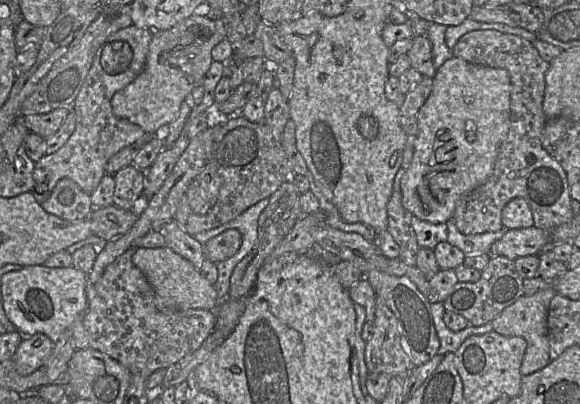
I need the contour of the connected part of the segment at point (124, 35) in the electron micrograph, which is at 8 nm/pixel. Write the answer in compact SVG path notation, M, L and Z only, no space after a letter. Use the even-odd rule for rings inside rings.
M131 24L110 35L97 50L83 86L73 103L72 109L77 118L74 132L61 148L35 162L33 170L34 186L31 193L40 204L49 198L55 185L62 178L73 180L84 192L91 194L106 174L105 167L108 160L119 150L135 143L144 136L145 131L139 125L114 115L111 99L117 91L133 82L143 70L153 32L151 29L140 28Z

